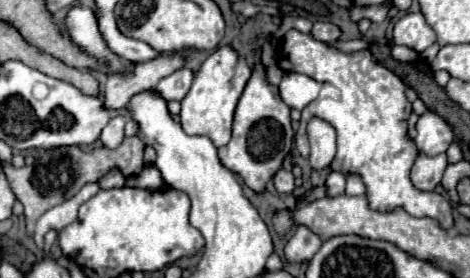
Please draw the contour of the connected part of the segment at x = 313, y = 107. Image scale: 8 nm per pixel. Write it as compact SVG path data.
M289 29L283 35L277 61L283 71L305 73L320 83L319 95L303 109L301 123L295 133L295 147L303 157L310 154L309 141L303 133L303 117L321 117L337 131L337 155L331 161L331 169L343 175L359 175L367 187L367 201L373 211L389 213L401 207L413 217L435 219L443 229L453 227L451 205L447 199L439 193L415 189L409 179L411 165L419 151L407 135L411 103L405 97L405 83L393 71L377 63L369 49L339 53L297 29Z

